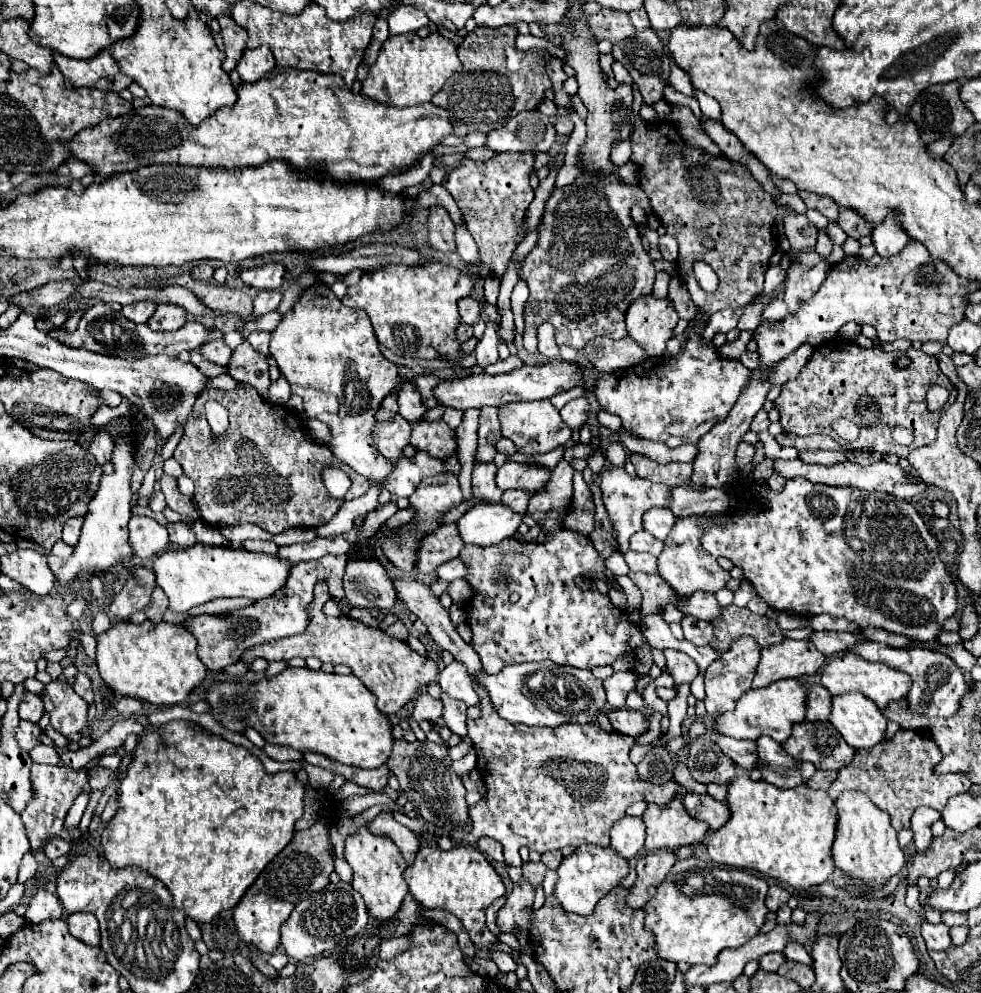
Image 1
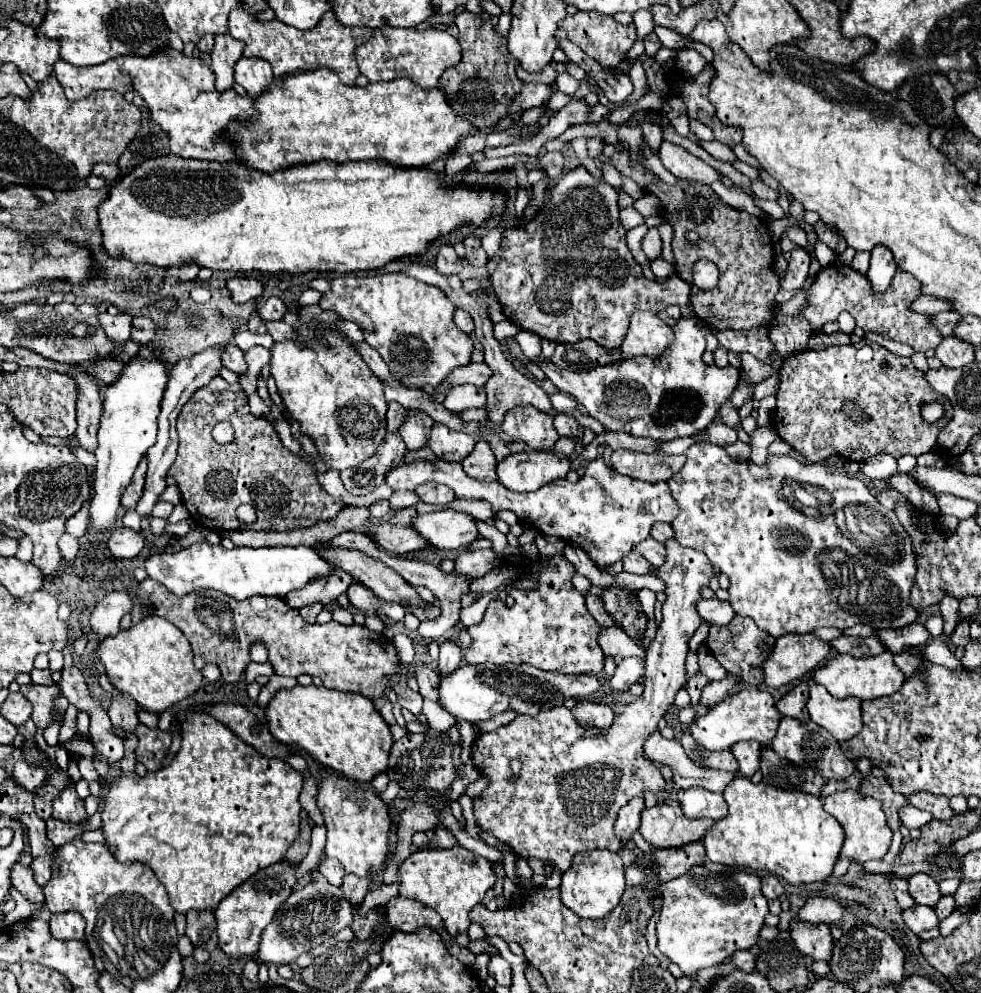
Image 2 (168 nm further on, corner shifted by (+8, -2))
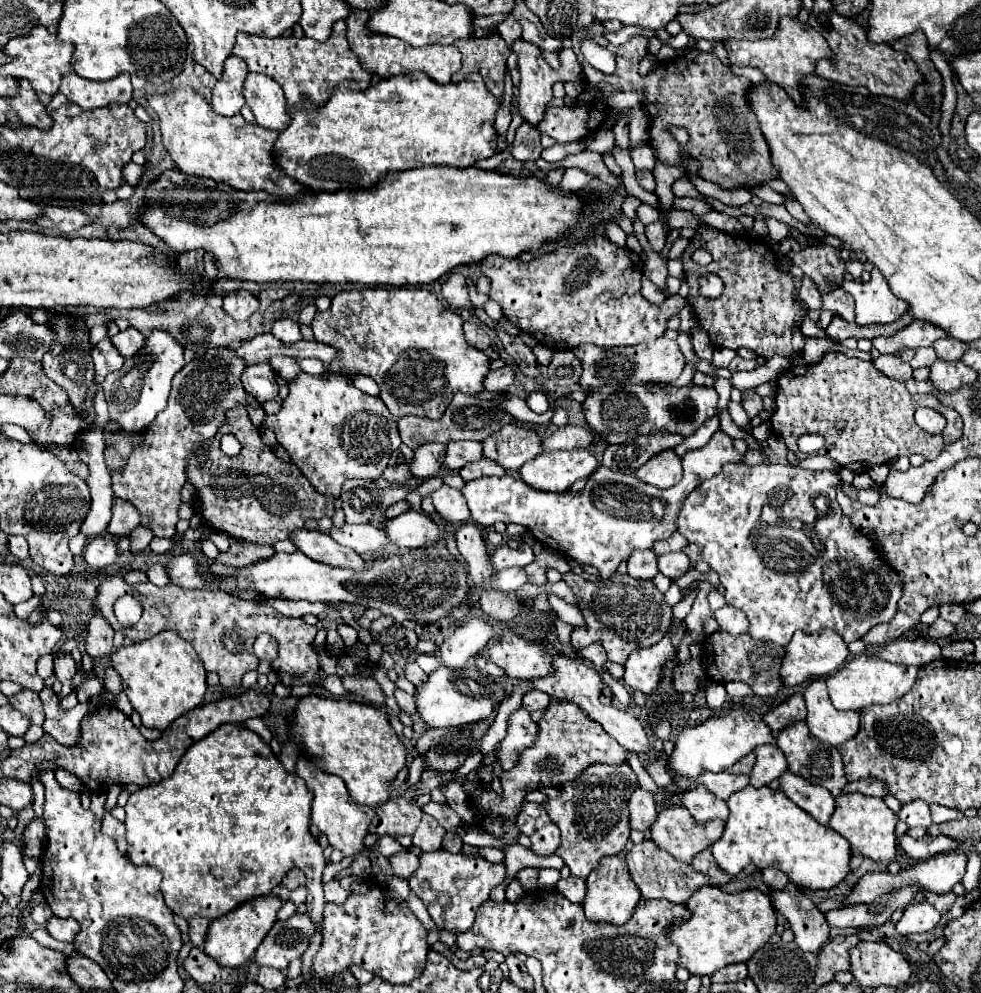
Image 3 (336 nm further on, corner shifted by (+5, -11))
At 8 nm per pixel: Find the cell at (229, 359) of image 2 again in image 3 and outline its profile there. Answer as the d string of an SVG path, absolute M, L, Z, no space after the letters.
M269 363L249 365L241 375L241 383L243 383L243 389L251 393L259 403L275 399L279 393L279 387L275 383L275 373Z

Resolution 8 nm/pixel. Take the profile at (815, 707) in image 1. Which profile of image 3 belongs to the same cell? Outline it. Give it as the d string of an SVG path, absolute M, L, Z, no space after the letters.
M795 693L787 701L777 705L775 709L771 709L763 719L773 729L773 733L779 733L787 725L793 725L797 721L805 721L805 715L807 715L805 699L801 693Z

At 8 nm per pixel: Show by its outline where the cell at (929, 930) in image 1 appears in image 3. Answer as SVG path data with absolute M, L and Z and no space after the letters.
M919 903L919 905L911 905L901 921L897 923L897 931L901 935L911 935L911 933L927 933L931 929L937 927L941 915L937 913L937 909L929 903Z

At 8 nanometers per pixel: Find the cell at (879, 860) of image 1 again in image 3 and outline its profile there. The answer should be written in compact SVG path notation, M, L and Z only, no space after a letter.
M841 793L835 797L835 811L831 815L829 827L851 843L853 855L869 857L877 863L889 865L891 861L895 861L897 855L895 823L897 823L897 815L883 803L883 799L867 797L861 793Z

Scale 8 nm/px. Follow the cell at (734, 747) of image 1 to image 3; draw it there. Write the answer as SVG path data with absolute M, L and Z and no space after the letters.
M761 745L755 749L755 767L749 775L749 785L753 787L763 787L769 781L777 779L785 769L785 755L781 753L781 749L777 749L777 745Z

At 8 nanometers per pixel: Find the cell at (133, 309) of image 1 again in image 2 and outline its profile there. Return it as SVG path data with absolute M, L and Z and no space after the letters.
M120 312L118 316L100 314L98 322L104 328L106 336L110 336L110 340L114 340L114 344L126 344L126 340L130 338L130 328L132 328L130 314L126 314L126 312Z

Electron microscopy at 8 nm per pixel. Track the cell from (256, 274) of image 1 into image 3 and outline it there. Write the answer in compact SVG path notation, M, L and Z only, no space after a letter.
M233 291L223 297L223 309L235 321L245 321L259 309L259 299L251 291Z

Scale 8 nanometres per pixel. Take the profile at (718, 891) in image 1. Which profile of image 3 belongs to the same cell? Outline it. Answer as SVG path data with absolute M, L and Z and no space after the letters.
M701 887L685 903L685 909L691 917L669 923L665 927L665 935L679 947L677 965L699 977L713 975L731 963L749 961L749 957L769 941L777 925L771 899L759 889L727 893L719 887Z

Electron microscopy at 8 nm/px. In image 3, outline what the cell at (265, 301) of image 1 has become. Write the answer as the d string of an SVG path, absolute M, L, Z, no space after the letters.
M277 319L273 325L271 325L271 333L281 339L283 343L297 343L301 339L301 331L299 331L299 323L293 321L293 319Z

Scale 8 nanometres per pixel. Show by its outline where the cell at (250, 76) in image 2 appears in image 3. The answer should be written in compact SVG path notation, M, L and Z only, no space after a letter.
M249 73L245 79L243 95L255 115L255 121L261 127L281 131L281 129L285 129L285 125L289 125L285 97L283 97L277 81L273 81L271 77L265 77L259 73Z

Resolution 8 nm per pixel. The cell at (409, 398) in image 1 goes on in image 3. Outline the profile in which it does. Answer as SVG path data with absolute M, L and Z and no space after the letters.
M423 443L417 449L413 449L413 461L409 465L411 473L415 477L435 477L441 471L445 459L445 445L437 443Z

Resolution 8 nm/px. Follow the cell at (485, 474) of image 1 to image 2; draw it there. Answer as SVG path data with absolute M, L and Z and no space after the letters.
M478 442L474 452L462 460L462 468L476 480L492 482L496 478L496 458L486 442Z

